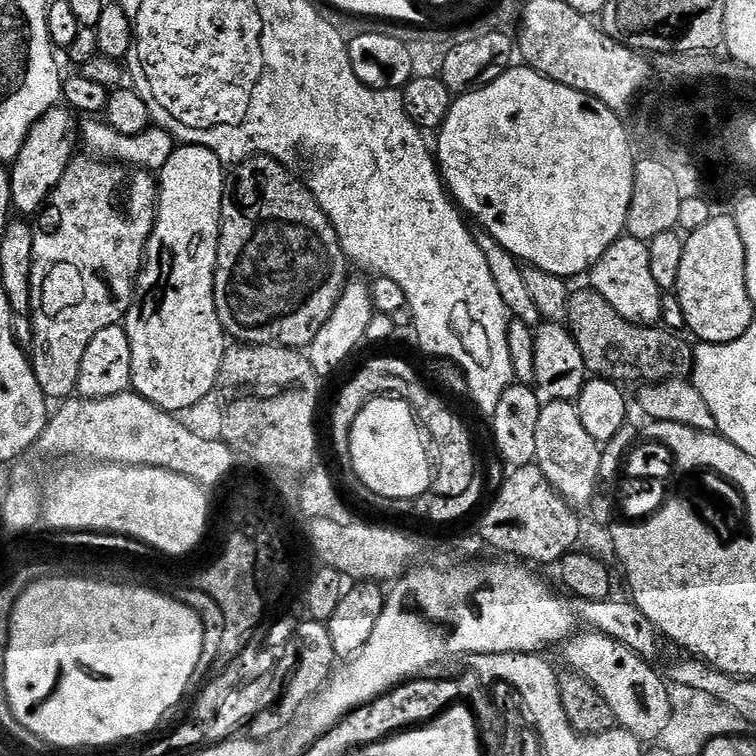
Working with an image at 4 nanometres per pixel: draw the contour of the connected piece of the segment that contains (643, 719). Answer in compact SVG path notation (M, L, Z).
M584 630L571 637L563 645L562 651L568 659L567 667L579 676L585 676L602 694L602 698L610 702L610 710L614 710L619 727L642 742L659 741L663 737L672 717L669 685L664 684L663 678L652 669L655 667L649 661L634 654L630 646L622 646L622 642L595 630Z

